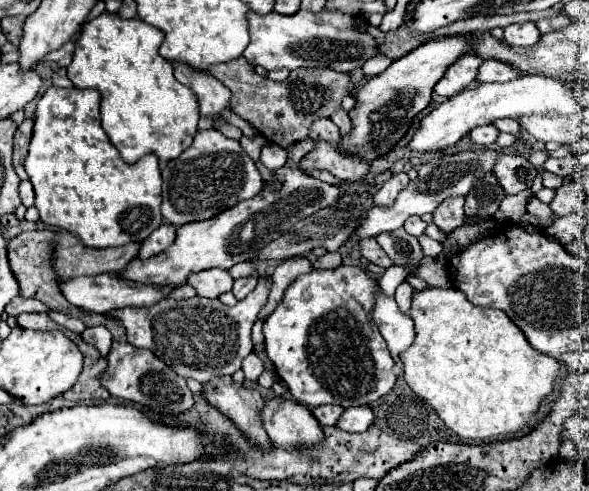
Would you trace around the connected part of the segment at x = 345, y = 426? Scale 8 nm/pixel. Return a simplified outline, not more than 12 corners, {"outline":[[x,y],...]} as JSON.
{"outline":[[370,406],[344,410],[336,426],[364,432],[372,424]]}

